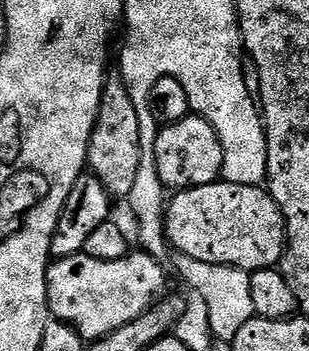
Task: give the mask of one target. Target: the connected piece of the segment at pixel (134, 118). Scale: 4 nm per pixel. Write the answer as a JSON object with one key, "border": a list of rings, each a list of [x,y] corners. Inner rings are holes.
{"border":[[[107,73],[100,96],[100,112],[96,116],[86,153],[89,173],[94,174],[100,184],[104,184],[114,200],[128,198],[140,165],[140,110],[136,104],[132,104],[132,96],[128,96],[129,88],[124,84],[121,73]]]}

